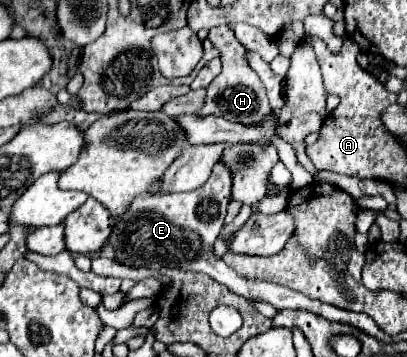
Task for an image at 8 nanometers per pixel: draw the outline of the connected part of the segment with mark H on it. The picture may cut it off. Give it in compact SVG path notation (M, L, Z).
M222 25L222 27L212 29L208 39L220 51L222 73L208 85L206 103L198 115L218 115L218 117L224 117L232 123L242 123L242 125L260 125L266 117L278 117L280 109L270 107L268 97L266 97L266 89L264 89L262 81L258 79L258 75L246 63L246 59L244 59L246 49L242 43L238 43L238 39L234 37L234 31L226 25Z

